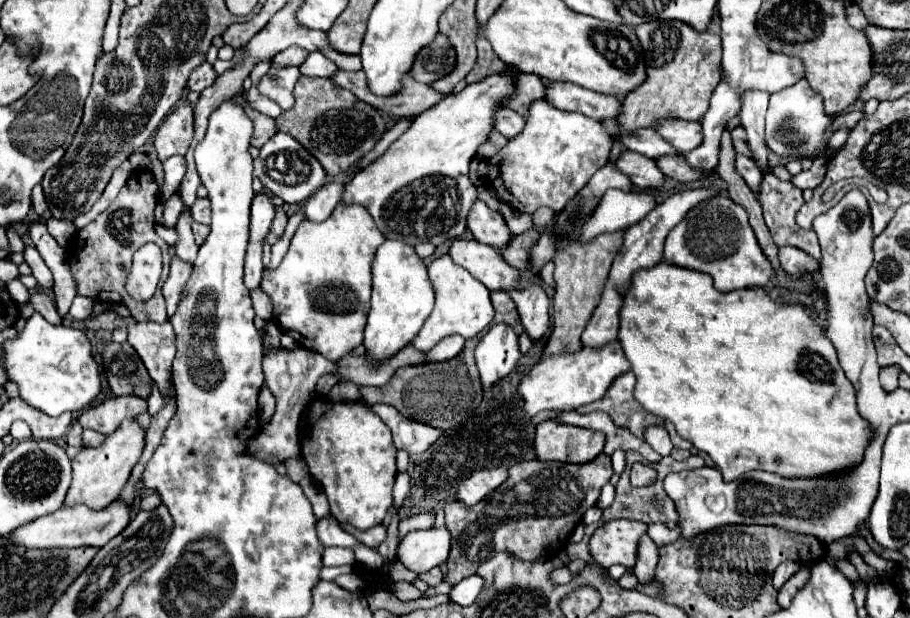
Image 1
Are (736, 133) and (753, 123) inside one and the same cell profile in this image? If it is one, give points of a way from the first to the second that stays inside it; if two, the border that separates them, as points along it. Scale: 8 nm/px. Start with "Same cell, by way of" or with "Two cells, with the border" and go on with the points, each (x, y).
Two cells, with the border (740, 124), (741, 126), (743, 126), (743, 128), (745, 128), (745, 132), (747, 135), (747, 144), (751, 153), (751, 157)

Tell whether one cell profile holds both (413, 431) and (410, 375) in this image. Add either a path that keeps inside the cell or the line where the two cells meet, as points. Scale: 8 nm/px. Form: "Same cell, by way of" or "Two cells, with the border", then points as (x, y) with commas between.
Two cells, with the border (371, 407), (372, 405), (382, 403), (394, 406), (399, 411), (399, 414), (402, 414), (405, 418), (428, 424), (442, 431)

